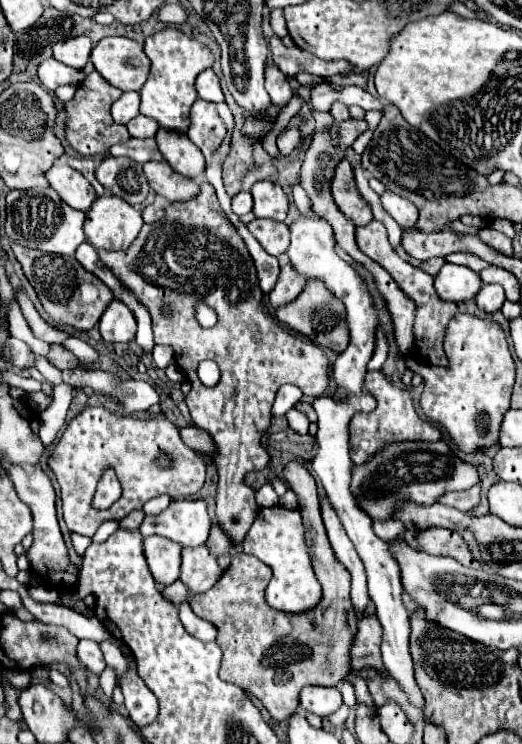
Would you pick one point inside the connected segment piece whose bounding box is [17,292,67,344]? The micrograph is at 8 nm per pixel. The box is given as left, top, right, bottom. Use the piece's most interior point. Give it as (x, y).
(41, 329)

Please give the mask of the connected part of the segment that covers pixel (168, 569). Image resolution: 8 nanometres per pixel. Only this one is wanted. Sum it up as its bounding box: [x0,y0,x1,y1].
[143,536,181,586]

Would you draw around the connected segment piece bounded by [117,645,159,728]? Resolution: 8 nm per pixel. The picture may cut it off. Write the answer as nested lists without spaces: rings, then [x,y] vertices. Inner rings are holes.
[[[125,645],[120,649],[128,661],[128,668],[119,678],[117,686],[121,688],[121,692],[125,696],[125,708],[129,712],[129,718],[133,720],[133,724],[137,728],[143,728],[157,718],[157,712],[159,712],[157,698],[153,694],[149,694],[145,682],[139,678],[136,662],[131,657],[129,649]]]

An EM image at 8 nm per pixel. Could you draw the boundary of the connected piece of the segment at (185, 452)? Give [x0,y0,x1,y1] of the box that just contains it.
[49,408,207,538]

